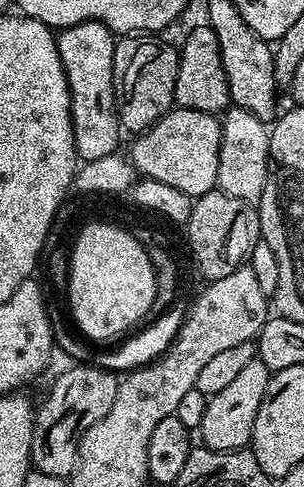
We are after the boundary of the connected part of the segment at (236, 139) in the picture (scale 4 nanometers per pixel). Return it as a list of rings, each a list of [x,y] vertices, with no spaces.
[[[234,107],[221,118],[221,123],[222,142],[217,188],[228,195],[236,195],[236,199],[257,203],[262,200],[262,192],[272,173],[270,129],[267,122],[248,111]]]

